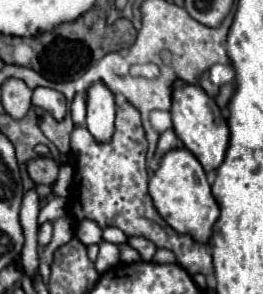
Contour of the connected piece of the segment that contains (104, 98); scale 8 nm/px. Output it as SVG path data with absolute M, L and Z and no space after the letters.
M95 82L87 90L85 126L99 142L111 140L115 132L115 100L113 100L113 92L103 82Z

